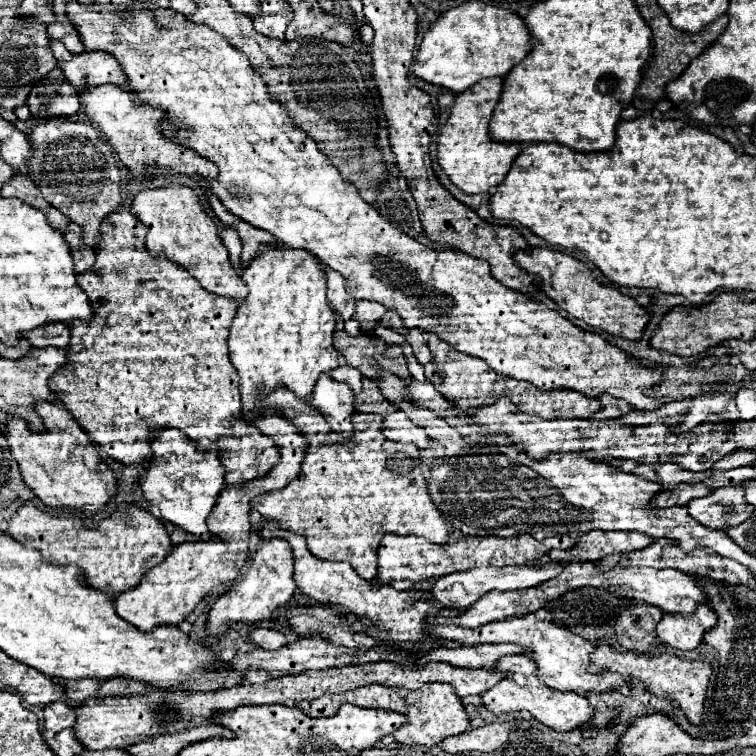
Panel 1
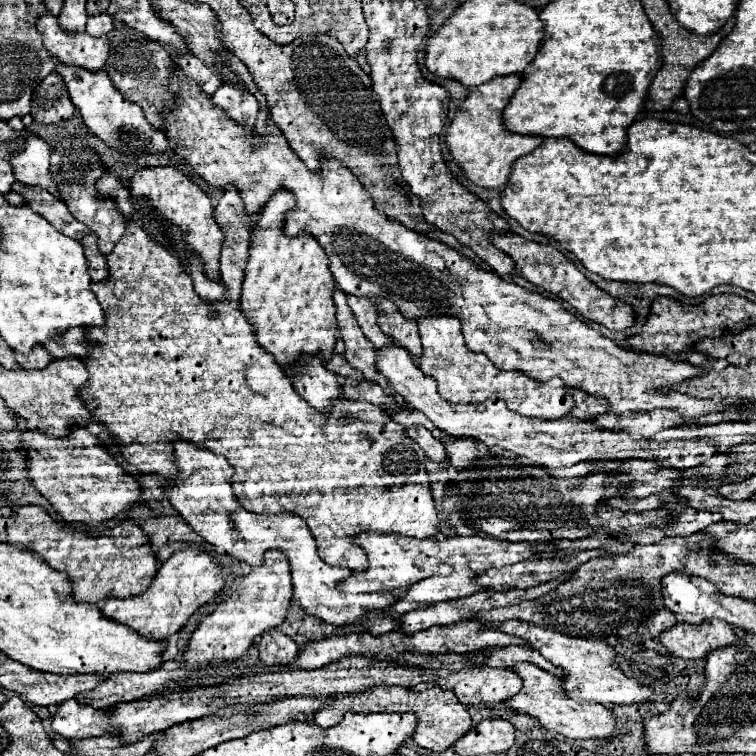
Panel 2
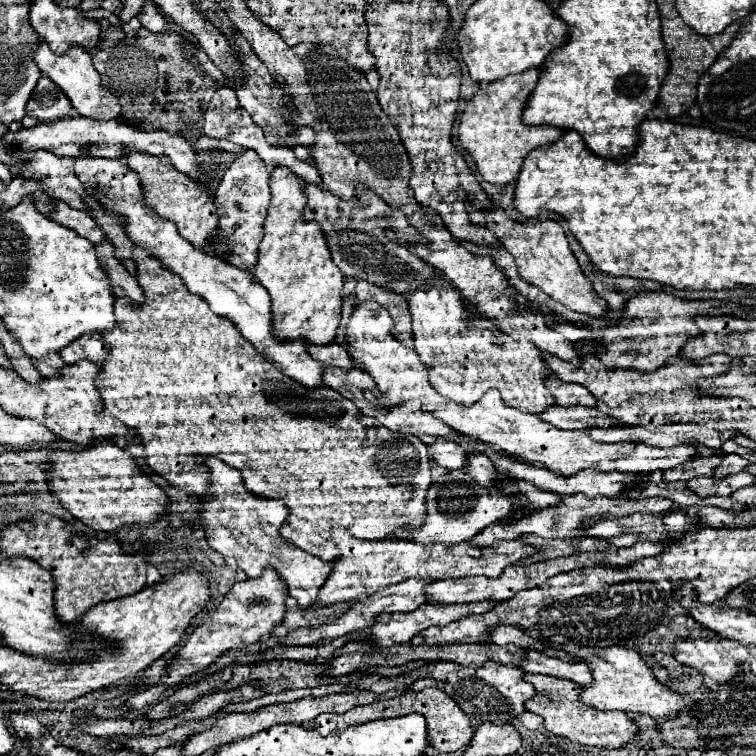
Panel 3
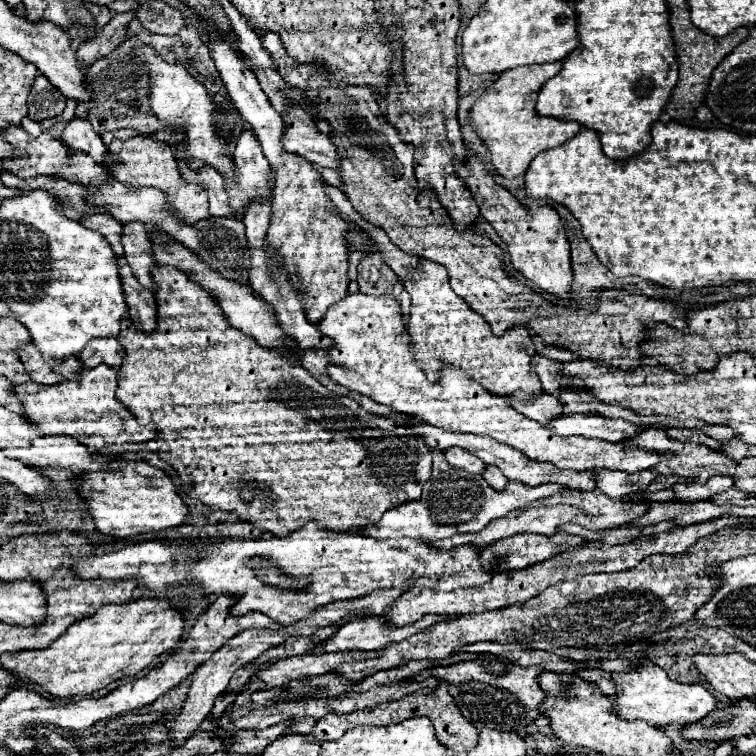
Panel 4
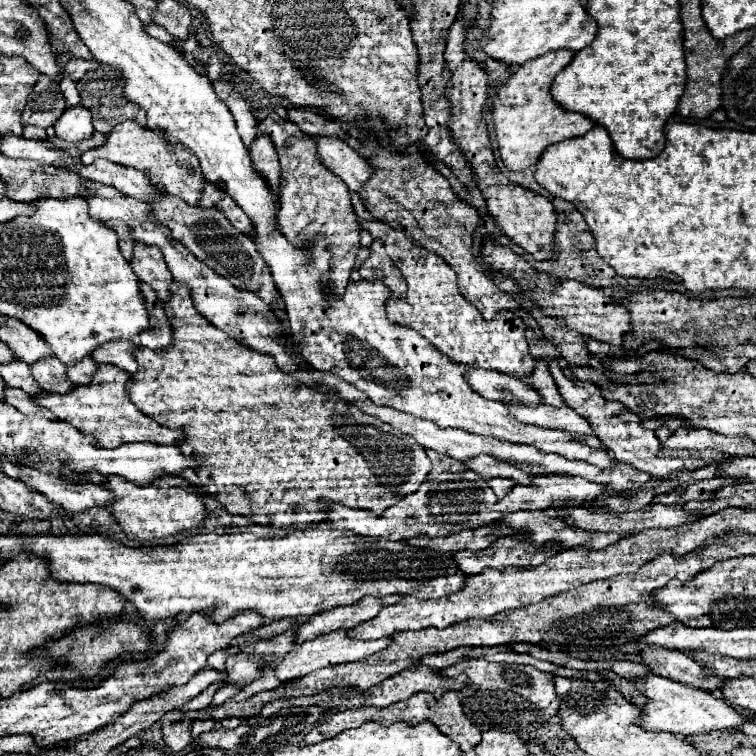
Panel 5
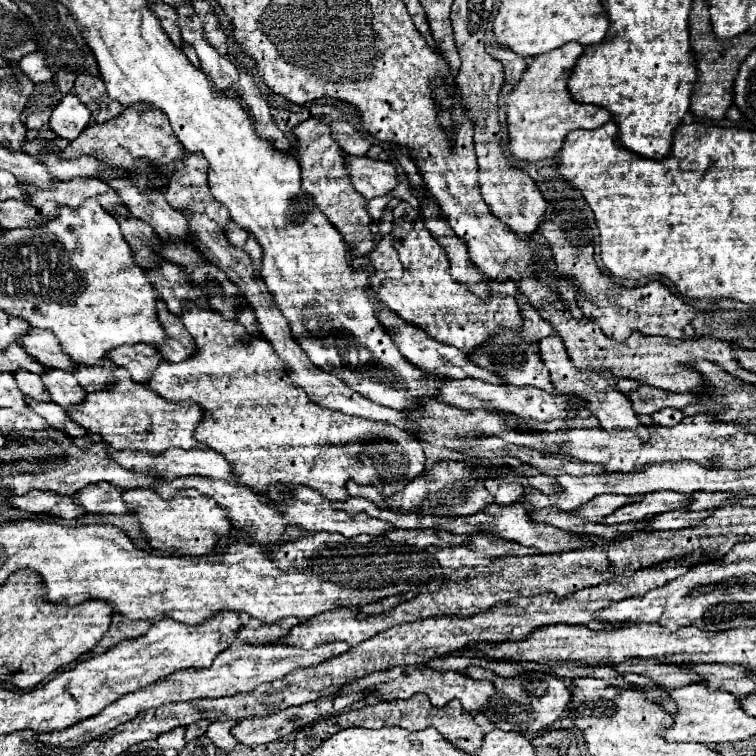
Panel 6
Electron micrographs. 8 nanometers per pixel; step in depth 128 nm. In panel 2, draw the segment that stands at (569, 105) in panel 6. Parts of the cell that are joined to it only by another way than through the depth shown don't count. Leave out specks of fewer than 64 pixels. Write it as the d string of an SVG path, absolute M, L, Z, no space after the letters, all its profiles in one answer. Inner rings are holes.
M496 76L490 82L470 88L466 100L458 106L456 116L446 130L446 146L452 154L452 160L462 168L464 176L482 188L502 188L508 182L512 164L516 158L532 152L542 144L540 136L520 136L512 134L502 124L502 112L520 84L520 76Z

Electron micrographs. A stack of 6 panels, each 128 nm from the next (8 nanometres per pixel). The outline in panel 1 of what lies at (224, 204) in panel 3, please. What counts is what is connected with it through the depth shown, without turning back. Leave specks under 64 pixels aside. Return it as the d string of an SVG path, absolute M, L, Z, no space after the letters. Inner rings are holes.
M118 210L112 216L104 216L104 224L100 224L100 244L96 244L96 262L94 266L84 274L78 274L76 280L80 284L80 288L84 288L86 296L92 300L92 304L96 304L96 316L92 320L72 320L68 322L70 326L70 346L68 346L68 364L64 368L60 368L60 372L54 372L52 380L50 380L50 388L56 394L56 400L62 402L66 406L66 410L78 420L78 424L84 428L84 432L90 436L90 440L94 444L98 444L106 456L122 462L122 464L146 464L148 460L148 434L162 430L162 428L178 428L182 430L190 440L198 442L200 448L212 448L216 452L220 452L220 458L224 462L225 483L226 484L244 484L248 480L256 480L260 476L264 476L266 472L272 470L272 466L280 460L280 452L276 452L278 448L272 444L270 436L264 436L260 432L256 432L256 428L252 428L252 424L248 424L246 420L240 418L240 392L238 392L238 376L236 376L236 368L233 367L230 358L228 358L228 331L232 321L236 315L236 302L210 294L206 292L200 282L196 278L192 278L184 268L180 268L178 264L170 262L170 260L162 260L162 258L152 258L144 246L144 226L140 224L140 220L136 220L136 216L132 216L128 210ZM224 228L224 232L222 232L222 242L224 242L224 246L226 246L226 250L230 252L230 262L232 262L232 268L236 270L236 272L240 272L242 270L242 266L240 266L240 252L242 252L242 242L240 242L240 236L238 236L238 232L236 230L232 230L232 228ZM276 388L270 396L263 398L264 404L278 406L284 417L300 430L300 433L308 440L306 458L302 462L300 474L282 490L268 492L264 496L258 496L252 500L252 510L256 508L262 518L276 520L280 528L284 530L296 530L306 538L306 546L312 554L318 558L330 558L330 560L346 560L354 566L354 570L366 578L376 578L376 552L380 546L380 540L384 534L414 534L424 536L434 544L446 544L448 542L448 526L442 518L442 514L436 510L436 506L430 500L430 494L426 490L426 482L422 478L420 470L420 458L416 446L404 446L404 450L394 452L394 442L386 440L386 446L382 450L370 448L370 444L362 444L358 440L348 440L346 444L334 441L334 431L330 428L322 414L297 398L286 388Z

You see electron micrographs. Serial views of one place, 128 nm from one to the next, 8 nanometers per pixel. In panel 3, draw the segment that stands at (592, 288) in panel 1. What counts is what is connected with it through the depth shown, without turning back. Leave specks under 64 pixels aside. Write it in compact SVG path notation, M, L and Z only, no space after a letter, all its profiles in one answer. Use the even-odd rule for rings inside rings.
M494 206L492 210L484 210L480 214L478 212L470 214L470 218L472 218L472 222L484 224L486 228L490 228L494 232L494 236L500 240L500 244L514 256L514 260L518 264L518 272L528 284L538 286L550 298L562 302L564 306L568 306L574 312L582 312L588 316L602 316L608 310L606 300L602 300L596 294L596 290L592 290L594 288L592 282L584 276L582 268L578 266L578 262L566 242L566 236L562 232L542 232L534 224L512 222L506 216L506 212L500 210L498 206Z

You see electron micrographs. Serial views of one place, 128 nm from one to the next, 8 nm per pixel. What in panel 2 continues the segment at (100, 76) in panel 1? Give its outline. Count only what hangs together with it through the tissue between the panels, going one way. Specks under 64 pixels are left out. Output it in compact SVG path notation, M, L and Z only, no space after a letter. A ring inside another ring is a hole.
M44 12L36 24L38 32L42 34L44 46L50 56L66 66L86 68L90 72L104 70L104 64L110 56L108 38L94 38L86 32L64 32L58 26L58 18Z

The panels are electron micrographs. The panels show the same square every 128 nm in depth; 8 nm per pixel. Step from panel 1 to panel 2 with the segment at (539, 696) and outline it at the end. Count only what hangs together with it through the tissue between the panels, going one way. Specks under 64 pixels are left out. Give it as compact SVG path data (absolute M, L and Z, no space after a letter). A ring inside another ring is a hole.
M518 662L512 666L514 672L518 672L518 676L522 678L522 690L512 696L512 700L506 700L504 704L516 712L526 712L534 718L538 718L538 722L552 730L552 732L560 732L564 734L566 738L572 738L572 740L586 740L586 738L608 738L612 736L614 732L614 726L616 726L616 720L614 720L614 714L612 710L608 710L606 706L602 704L578 704L574 700L570 700L562 688L560 688L560 680L538 668L536 664L530 664L530 662Z

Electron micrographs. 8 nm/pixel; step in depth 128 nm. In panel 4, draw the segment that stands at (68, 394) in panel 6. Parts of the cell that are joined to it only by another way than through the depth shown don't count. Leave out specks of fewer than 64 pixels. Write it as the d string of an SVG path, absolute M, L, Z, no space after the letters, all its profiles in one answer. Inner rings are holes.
M26 344L24 348L20 348L18 350L18 356L20 356L26 372L30 374L30 378L34 382L50 386L50 384L58 384L58 382L64 380L60 374L54 374L52 372L52 368L40 358L40 354L36 350L32 350L32 344Z

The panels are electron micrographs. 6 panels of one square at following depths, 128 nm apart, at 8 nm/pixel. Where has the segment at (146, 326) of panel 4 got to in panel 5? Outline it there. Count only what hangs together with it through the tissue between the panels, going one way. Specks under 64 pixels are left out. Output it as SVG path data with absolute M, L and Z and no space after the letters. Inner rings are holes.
M140 282L140 292L144 292L144 300L148 300L148 318L152 324L152 328L148 328L148 332L140 334L140 344L148 346L152 350L166 348L172 338L172 328L164 314L162 302L156 298L156 292L152 292L152 288L148 284Z

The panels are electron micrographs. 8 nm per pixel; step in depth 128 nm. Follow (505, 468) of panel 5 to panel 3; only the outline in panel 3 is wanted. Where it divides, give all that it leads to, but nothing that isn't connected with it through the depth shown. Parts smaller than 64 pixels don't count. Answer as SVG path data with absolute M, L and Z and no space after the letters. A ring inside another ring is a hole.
M438 438L434 444L430 444L428 452L438 466L448 470L456 470L466 464L466 454L462 452L462 446L446 438Z

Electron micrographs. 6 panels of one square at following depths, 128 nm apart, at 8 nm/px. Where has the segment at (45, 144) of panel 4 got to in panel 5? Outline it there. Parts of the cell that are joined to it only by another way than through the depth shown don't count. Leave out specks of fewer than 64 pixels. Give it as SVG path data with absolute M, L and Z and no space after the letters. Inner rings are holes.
M72 156L70 160L64 160L64 166L70 170L76 170L76 174L82 178L108 184L118 192L122 192L124 196L144 200L144 202L152 200L152 196L156 198L156 188L150 184L148 176L142 176L138 170L116 166L116 164L110 164L108 160L96 160L94 164L84 166L80 156Z

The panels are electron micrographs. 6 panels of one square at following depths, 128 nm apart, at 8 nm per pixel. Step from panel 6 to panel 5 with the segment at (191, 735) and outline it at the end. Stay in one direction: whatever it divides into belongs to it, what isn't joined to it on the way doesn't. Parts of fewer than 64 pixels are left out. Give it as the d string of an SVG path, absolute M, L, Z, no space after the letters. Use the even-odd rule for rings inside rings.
M206 716L200 718L200 720L195 720L192 723L192 736L196 738L196 736L200 736L202 732L208 732L208 730L212 730L215 726L215 719L211 716Z

